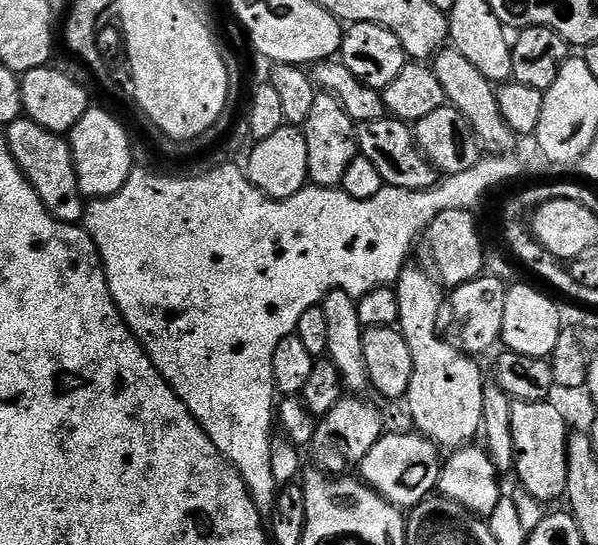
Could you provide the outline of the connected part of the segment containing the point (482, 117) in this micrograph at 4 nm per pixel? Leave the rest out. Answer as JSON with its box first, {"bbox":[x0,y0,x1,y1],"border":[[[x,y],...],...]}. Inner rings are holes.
{"bbox":[431,47,518,155],"border":[[[451,47],[441,49],[431,62],[431,67],[438,75],[438,83],[442,83],[447,104],[452,105],[468,120],[481,146],[492,155],[511,154],[515,150],[512,148],[518,141],[518,134],[508,126],[506,119],[502,119],[493,82],[488,81],[486,75],[478,71],[478,67],[473,67],[462,55],[462,51]]]}

